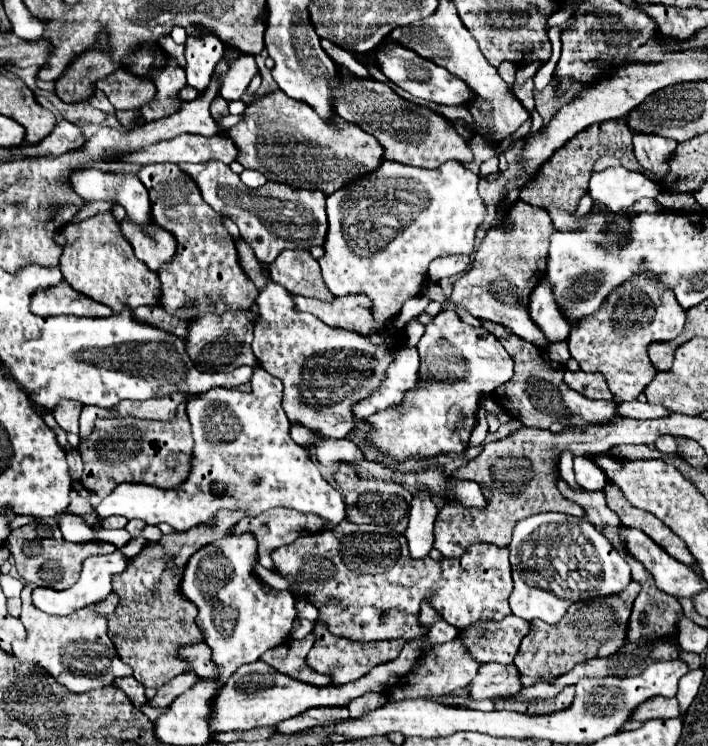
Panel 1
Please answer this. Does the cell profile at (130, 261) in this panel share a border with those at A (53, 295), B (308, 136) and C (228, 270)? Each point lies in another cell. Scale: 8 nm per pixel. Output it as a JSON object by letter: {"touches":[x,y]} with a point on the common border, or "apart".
{"A":{"touches":[88,296]},"B":"apart","C":{"touches":[161,287]}}

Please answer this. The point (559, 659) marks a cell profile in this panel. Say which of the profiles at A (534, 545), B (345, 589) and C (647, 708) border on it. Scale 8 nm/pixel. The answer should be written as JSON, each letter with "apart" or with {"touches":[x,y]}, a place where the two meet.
{"A":{"touches":[578,601]},"B":"apart","C":"apart"}

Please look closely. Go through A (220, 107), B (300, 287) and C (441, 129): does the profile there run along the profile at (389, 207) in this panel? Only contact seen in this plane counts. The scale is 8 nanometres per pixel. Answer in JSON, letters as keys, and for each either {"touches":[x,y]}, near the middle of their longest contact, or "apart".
{"A":"apart","B":{"touches":[324,280]},"C":{"touches":[431,168]}}

